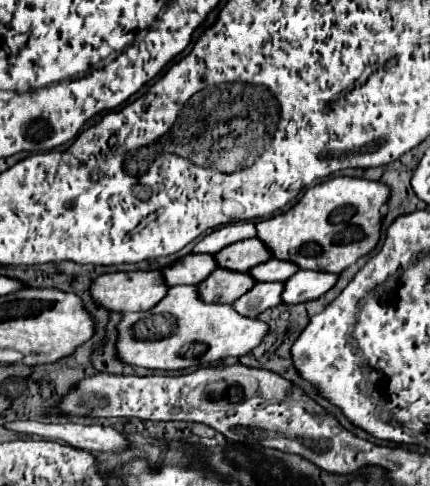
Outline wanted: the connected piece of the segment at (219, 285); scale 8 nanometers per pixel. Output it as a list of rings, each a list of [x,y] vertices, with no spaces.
[[[216,268],[204,282],[198,284],[198,296],[208,304],[232,304],[254,284],[256,282],[248,274]]]

